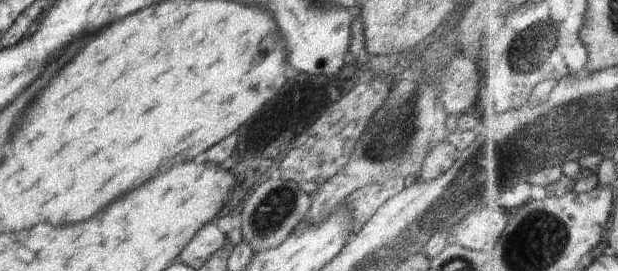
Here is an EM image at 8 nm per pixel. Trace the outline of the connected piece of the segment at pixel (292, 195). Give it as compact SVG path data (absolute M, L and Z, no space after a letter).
M274 175L253 189L246 203L242 215L242 239L251 246L253 253L256 254L282 244L306 216L312 199L293 180L283 180Z

